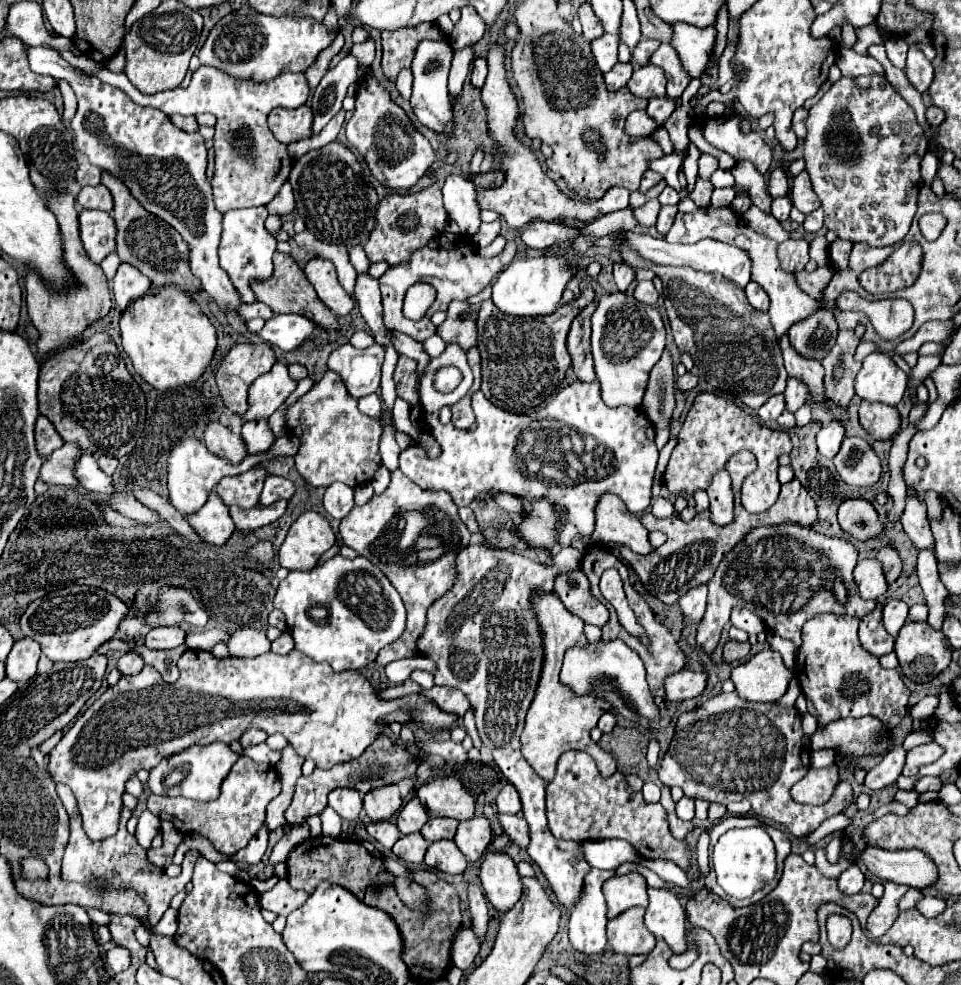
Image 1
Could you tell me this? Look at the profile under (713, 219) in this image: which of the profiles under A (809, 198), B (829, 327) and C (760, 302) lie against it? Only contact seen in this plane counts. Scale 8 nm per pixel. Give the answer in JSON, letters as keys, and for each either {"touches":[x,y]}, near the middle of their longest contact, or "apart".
{"A":"apart","B":{"touches":[803,317]},"C":{"touches":[764,291]}}

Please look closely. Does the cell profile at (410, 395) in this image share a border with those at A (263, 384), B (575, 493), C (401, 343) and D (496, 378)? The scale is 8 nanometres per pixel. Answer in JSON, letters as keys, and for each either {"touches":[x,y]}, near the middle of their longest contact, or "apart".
{"A":"apart","B":{"touches":[418,391]},"C":{"touches":[412,359]},"D":"apart"}

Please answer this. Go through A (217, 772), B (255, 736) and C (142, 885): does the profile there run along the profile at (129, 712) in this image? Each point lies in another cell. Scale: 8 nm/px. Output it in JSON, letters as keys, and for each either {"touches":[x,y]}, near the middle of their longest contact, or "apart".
{"A":{"touches":[188,747]},"B":{"touches":[254,727]},"C":{"touches":[81,817]}}

